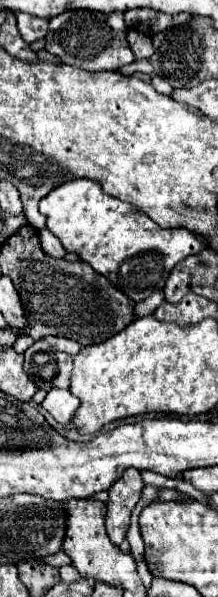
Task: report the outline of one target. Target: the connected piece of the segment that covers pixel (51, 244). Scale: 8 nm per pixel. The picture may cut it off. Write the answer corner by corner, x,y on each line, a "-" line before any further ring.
41,229
39,231
39,239
41,239
41,249
47,253
47,255
51,255
51,257
55,257
55,259
61,259
61,257
65,257
65,249
63,249
63,245
59,243
59,239
49,231
49,229

